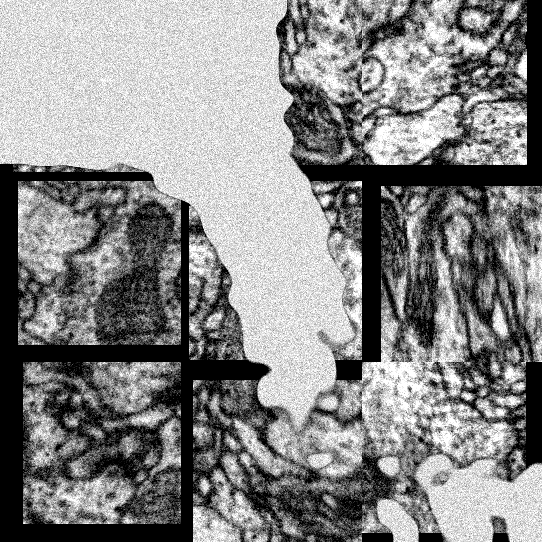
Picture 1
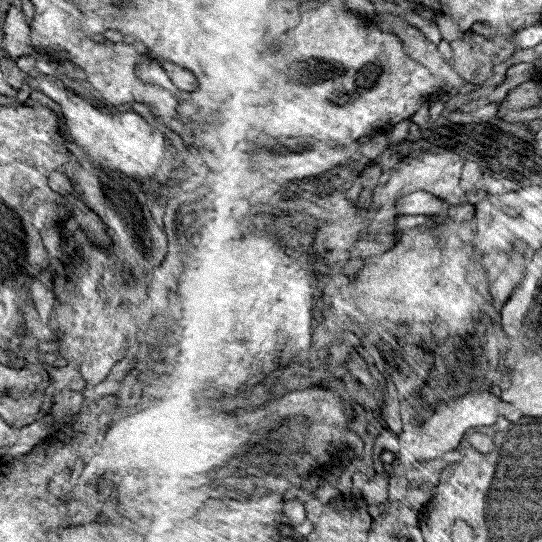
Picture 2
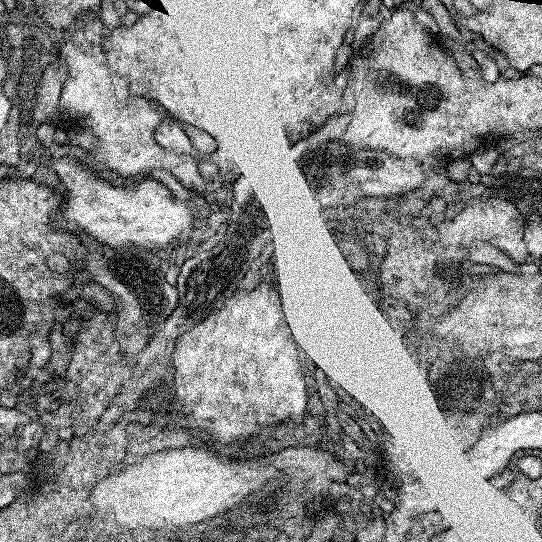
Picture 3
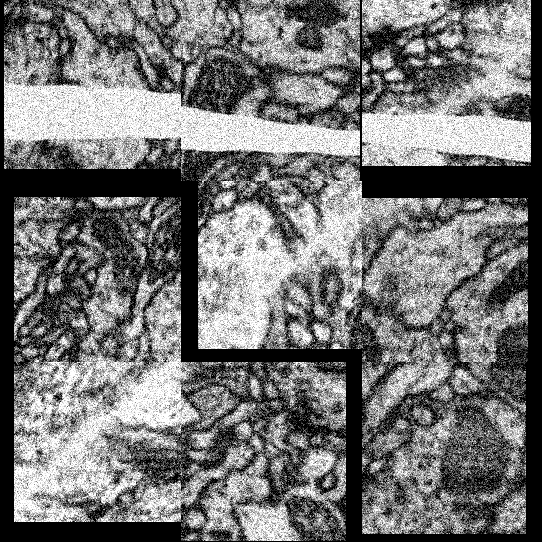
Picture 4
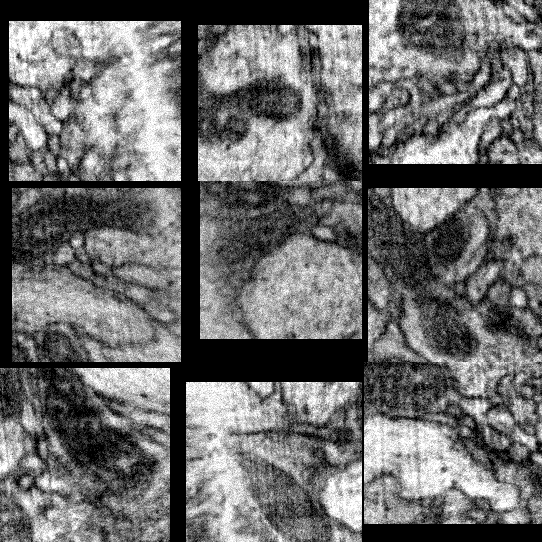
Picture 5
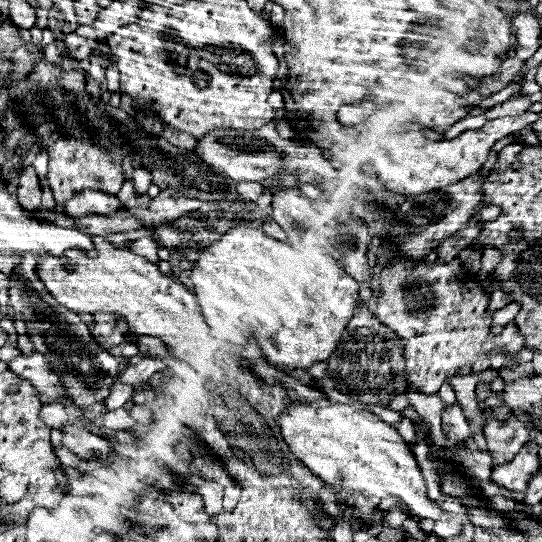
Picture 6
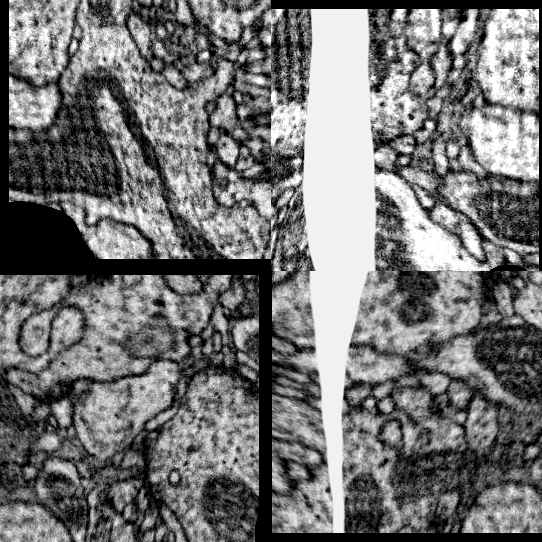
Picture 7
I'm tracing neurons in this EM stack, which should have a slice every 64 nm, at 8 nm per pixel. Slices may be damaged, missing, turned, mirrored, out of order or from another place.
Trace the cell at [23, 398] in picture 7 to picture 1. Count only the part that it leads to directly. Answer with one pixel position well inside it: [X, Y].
[360, 133]

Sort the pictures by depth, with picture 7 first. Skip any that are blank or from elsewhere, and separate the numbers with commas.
7, 1, 4, 3, 2, 6, 5

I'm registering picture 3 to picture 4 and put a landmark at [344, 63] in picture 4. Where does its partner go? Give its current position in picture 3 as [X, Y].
[441, 147]

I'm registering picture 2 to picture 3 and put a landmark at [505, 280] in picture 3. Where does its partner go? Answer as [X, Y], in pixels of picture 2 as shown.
[441, 227]

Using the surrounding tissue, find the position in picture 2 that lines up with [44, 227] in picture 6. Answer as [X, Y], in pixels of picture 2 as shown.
[459, 223]

